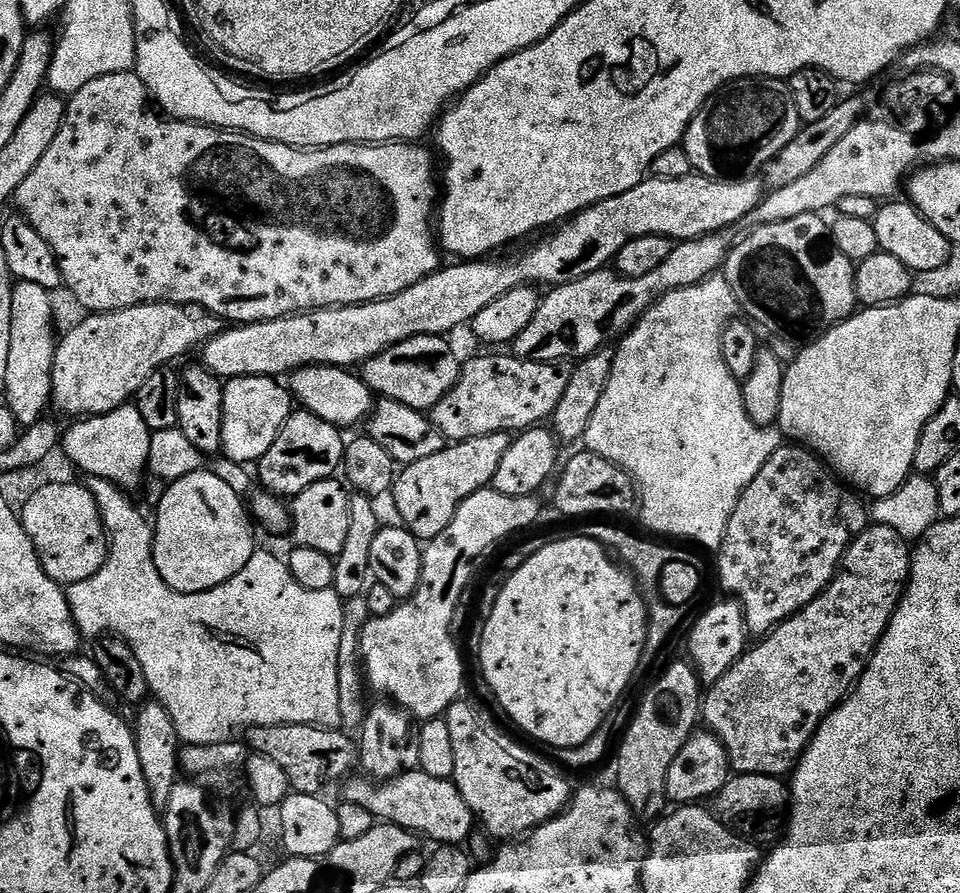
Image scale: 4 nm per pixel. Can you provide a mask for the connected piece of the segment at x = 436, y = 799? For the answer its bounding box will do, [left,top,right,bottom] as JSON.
[343,770,474,846]

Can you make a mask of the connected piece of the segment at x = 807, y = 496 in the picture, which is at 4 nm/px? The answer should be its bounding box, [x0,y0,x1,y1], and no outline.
[716,446,870,638]

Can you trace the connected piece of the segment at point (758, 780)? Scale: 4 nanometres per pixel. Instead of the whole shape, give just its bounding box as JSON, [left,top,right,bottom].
[714,774,790,846]

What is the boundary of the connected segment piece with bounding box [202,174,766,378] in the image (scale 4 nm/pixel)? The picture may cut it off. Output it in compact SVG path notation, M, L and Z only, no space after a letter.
M699 174L686 178L670 178L657 180L646 178L634 190L626 190L626 194L606 198L594 206L584 208L575 216L563 221L545 240L540 240L529 252L521 256L512 256L509 260L497 258L481 258L467 262L452 262L452 265L441 267L430 273L425 280L402 290L397 296L387 296L385 300L371 300L369 304L351 304L345 308L317 308L315 312L302 312L295 316L283 316L277 320L261 320L259 324L242 324L225 327L216 337L202 349L203 367L209 368L215 376L231 378L234 376L271 376L283 377L305 368L311 364L332 364L336 368L351 369L363 366L367 360L382 354L390 346L398 342L406 342L419 336L447 337L455 328L471 325L472 319L494 298L502 298L502 294L510 294L515 288L529 286L555 286L569 284L578 278L586 278L586 274L607 269L615 261L618 250L626 246L626 242L634 242L634 238L646 238L650 234L665 236L667 240L697 240L703 236L712 236L715 232L728 230L731 224L739 220L747 221L752 212L760 205L766 195L766 184L760 176L751 176L748 180L715 180Z

